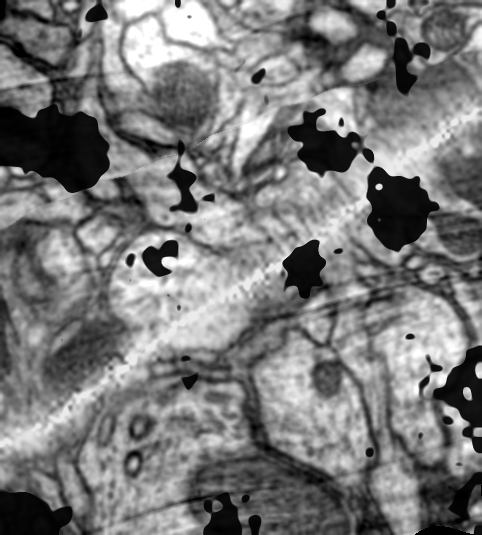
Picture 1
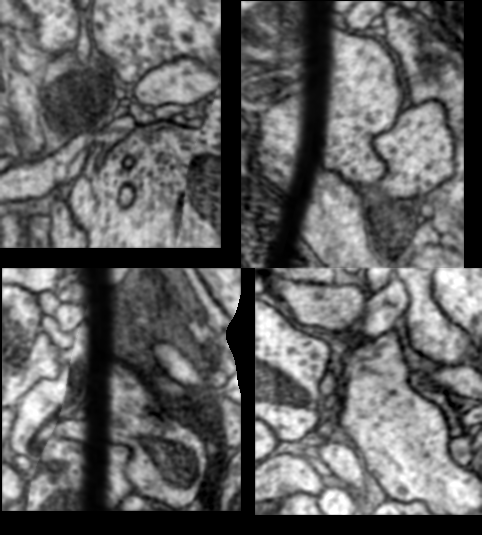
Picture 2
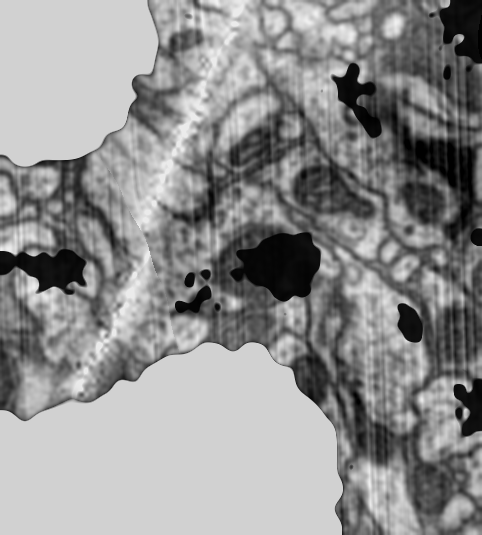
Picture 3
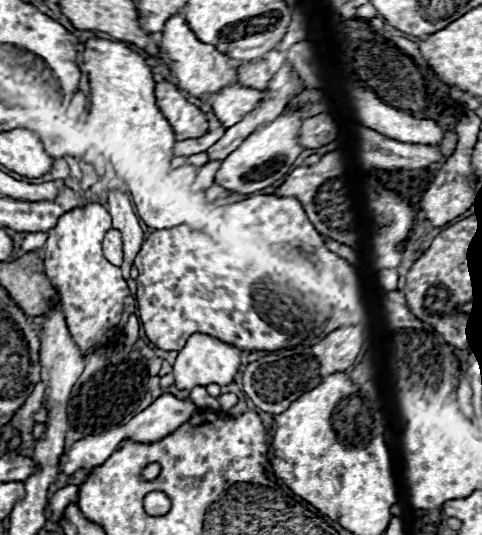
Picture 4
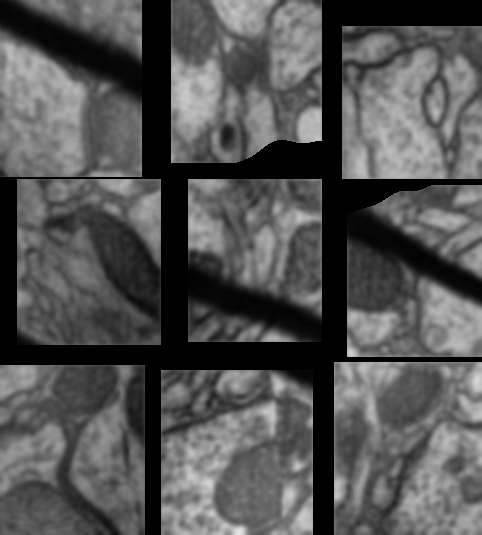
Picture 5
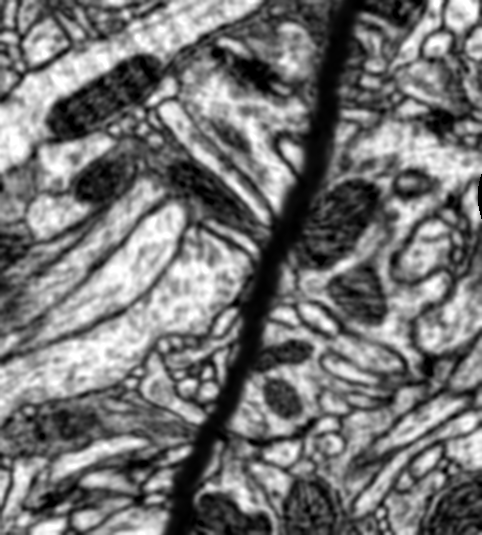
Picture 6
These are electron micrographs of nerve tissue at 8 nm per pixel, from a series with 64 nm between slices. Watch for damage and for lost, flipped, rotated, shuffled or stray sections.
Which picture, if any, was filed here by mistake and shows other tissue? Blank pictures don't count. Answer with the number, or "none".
6

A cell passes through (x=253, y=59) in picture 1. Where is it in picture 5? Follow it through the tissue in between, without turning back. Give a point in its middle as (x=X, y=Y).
(x=263, y=244)

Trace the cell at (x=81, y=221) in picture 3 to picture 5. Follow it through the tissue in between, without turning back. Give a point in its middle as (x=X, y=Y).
(x=463, y=84)

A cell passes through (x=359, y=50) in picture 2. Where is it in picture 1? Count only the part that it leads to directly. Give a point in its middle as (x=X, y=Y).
(x=427, y=343)

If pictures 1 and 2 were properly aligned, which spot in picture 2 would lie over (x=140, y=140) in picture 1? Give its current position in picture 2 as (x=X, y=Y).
(x=440, y=394)

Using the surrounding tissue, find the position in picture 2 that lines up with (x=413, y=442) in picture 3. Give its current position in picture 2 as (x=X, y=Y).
(x=371, y=181)

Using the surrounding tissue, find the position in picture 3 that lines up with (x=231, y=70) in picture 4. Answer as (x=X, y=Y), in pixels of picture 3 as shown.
(x=191, y=79)

